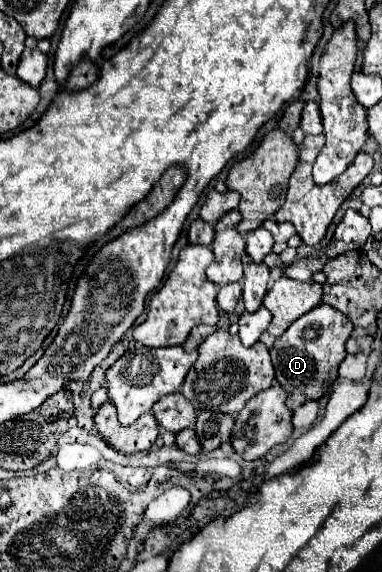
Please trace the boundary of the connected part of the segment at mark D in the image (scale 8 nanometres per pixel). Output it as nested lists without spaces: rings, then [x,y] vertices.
[[[322,303],[312,313],[294,321],[270,349],[276,381],[286,389],[288,409],[296,409],[306,401],[320,399],[328,393],[328,385],[338,377],[338,365],[346,357],[346,339],[352,333],[352,321],[330,305]]]

